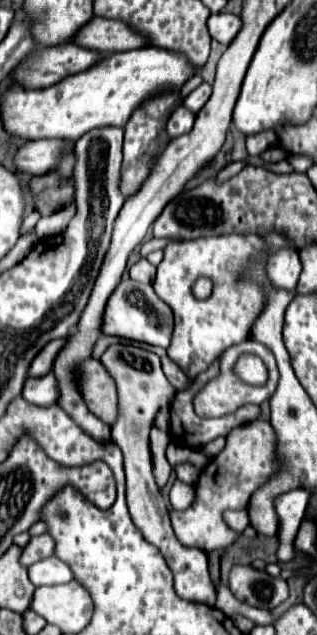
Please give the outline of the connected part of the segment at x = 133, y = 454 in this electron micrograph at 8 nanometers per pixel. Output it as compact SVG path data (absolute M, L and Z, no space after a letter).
M112 344L100 358L102 366L110 372L110 376L116 382L118 390L118 418L112 424L112 442L122 450L124 454L124 468L126 468L126 500L128 510L132 516L132 522L142 532L144 540L154 544L168 568L172 570L176 578L176 594L184 600L200 602L200 604L216 604L216 588L208 580L208 556L206 552L198 548L186 548L178 542L172 522L170 522L170 508L168 500L162 496L156 478L154 478L154 462L152 462L152 450L150 450L150 428L154 422L156 412L160 410L160 404L170 404L176 390L166 380L160 358L154 352L136 348L132 344Z

